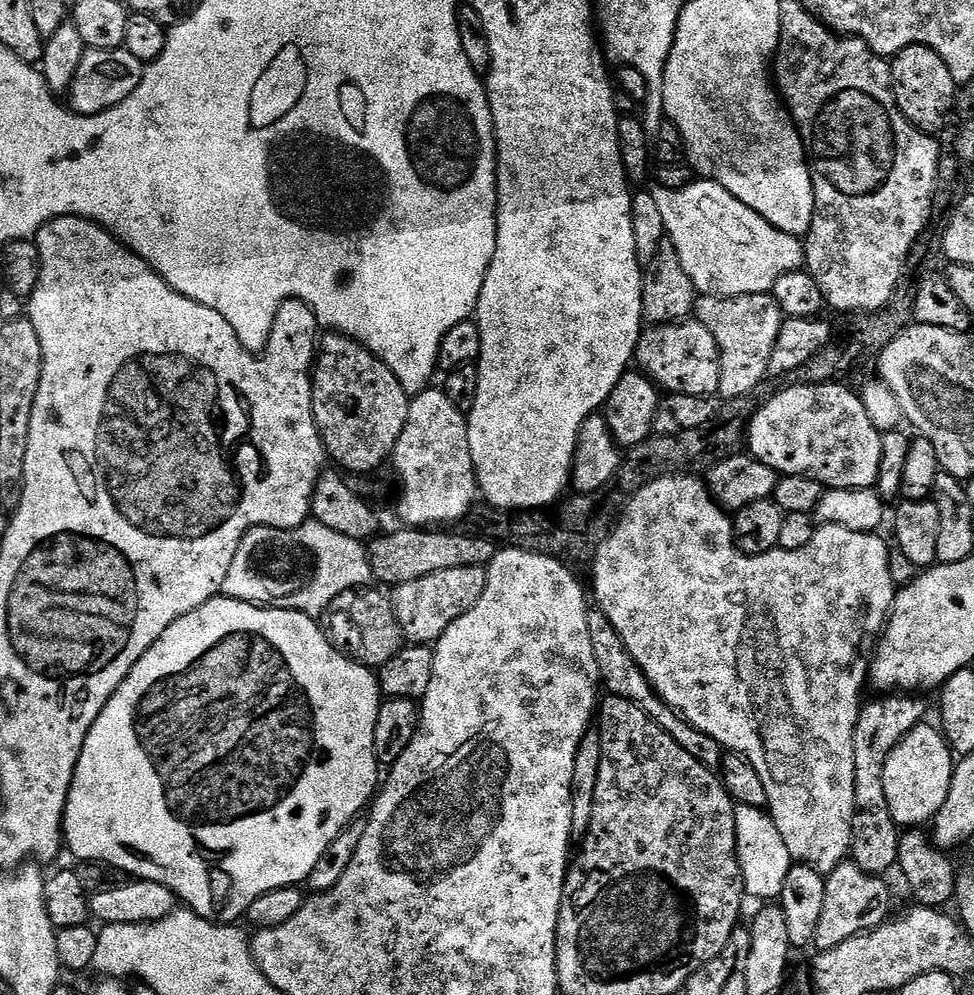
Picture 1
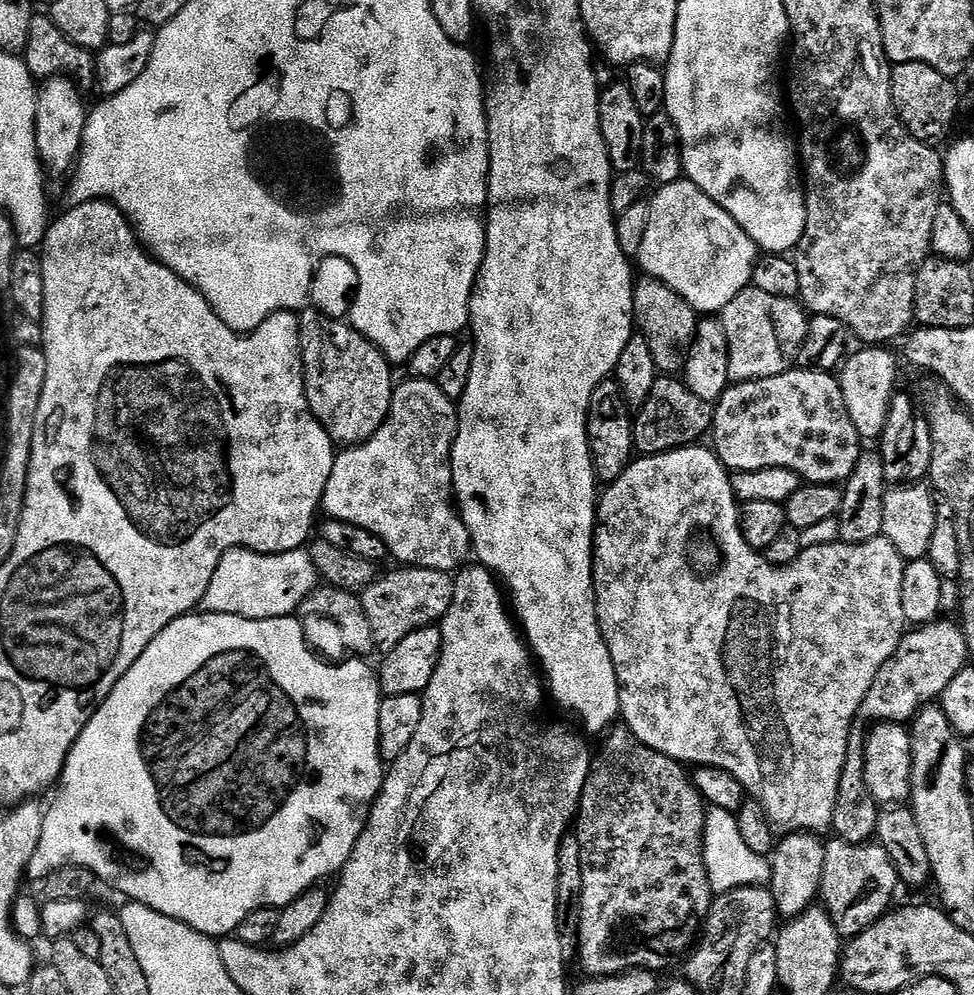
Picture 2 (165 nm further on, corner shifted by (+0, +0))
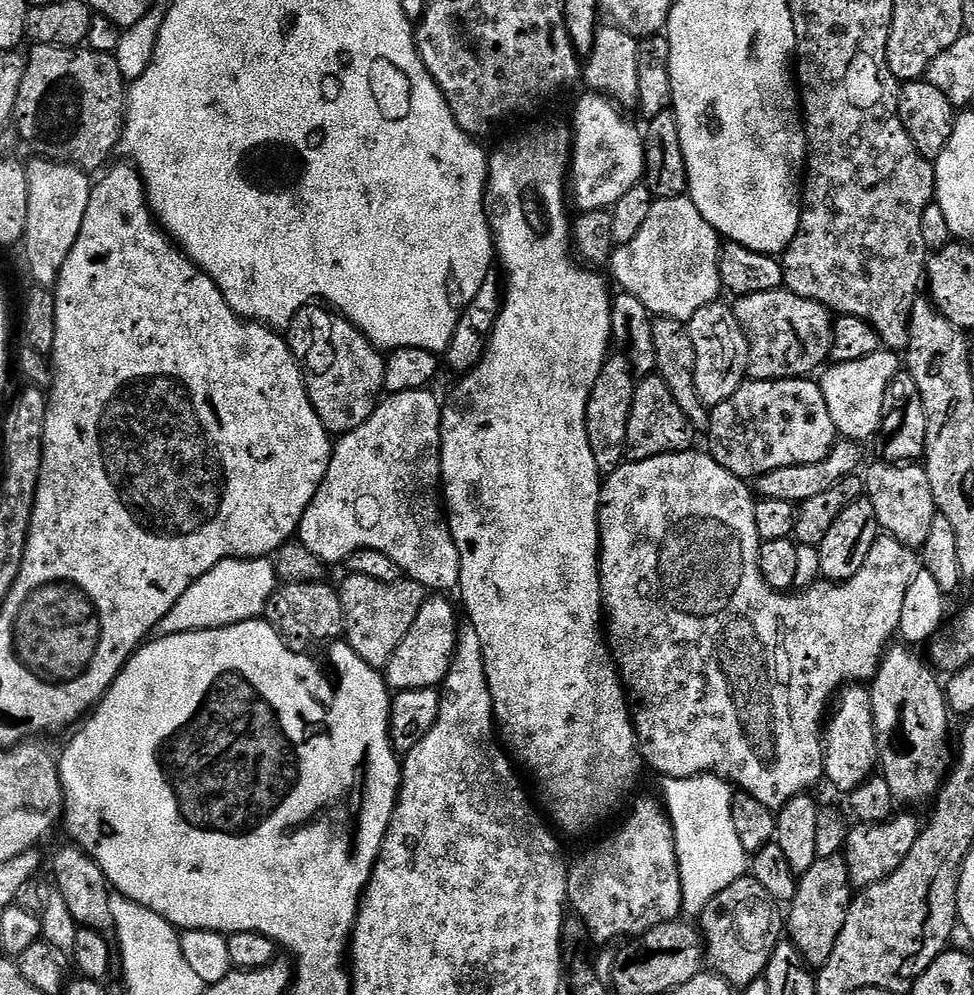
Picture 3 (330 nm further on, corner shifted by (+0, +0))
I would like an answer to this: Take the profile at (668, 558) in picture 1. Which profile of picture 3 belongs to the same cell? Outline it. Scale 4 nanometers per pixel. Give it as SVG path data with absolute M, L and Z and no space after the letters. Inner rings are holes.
M696 451L625 462L618 470L607 473L603 481L600 490L600 599L606 613L606 639L634 713L636 735L640 737L642 755L649 769L673 780L705 774L722 776L737 789L758 798L762 806L778 810L790 802L790 798L811 793L812 787L824 780L824 734L830 705L845 686L868 682L875 676L885 652L893 643L892 635L895 637L899 633L902 601L922 564L913 549L884 534L874 542L866 566L862 566L854 578L843 582L817 582L791 594L776 592L762 578L758 566L762 541L758 526L754 526L756 500L753 489L730 474L730 470L723 468L707 451Z

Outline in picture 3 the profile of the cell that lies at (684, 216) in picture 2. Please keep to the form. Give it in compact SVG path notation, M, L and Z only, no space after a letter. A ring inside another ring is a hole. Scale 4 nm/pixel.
M687 195L669 200L657 200L646 217L642 230L628 244L621 244L613 252L610 261L611 279L621 285L623 291L634 294L644 306L652 311L653 317L687 322L702 310L702 306L717 303L722 293L722 237L719 232L698 214L698 206Z

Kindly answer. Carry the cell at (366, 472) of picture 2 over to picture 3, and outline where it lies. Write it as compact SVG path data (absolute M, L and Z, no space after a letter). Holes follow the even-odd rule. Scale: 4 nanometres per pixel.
M419 388L418 390L410 390L409 392L394 392L385 395L380 403L376 405L374 414L370 419L352 432L343 433L335 441L332 450L332 461L326 470L326 478L322 482L322 486L318 486L318 494L314 494L310 506L306 506L306 514L302 514L302 522L298 529L300 543L304 544L306 550L310 550L310 554L317 556L326 566L332 566L332 564L343 565L355 552L378 550L382 554L390 554L390 558L394 558L394 562L398 562L398 566L402 566L404 573L411 577L411 579L424 585L425 589L435 590L440 594L451 593L451 588L453 591L460 582L460 551L456 545L456 539L452 537L452 529L448 527L446 505L442 499L440 439L443 433L444 408L442 407L442 403L440 404L439 398L432 393L432 390Z

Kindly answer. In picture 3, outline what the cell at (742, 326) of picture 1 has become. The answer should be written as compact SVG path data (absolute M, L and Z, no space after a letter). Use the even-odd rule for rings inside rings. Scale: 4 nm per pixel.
M777 290L741 296L734 307L748 339L748 376L751 379L804 378L831 357L834 316L825 304L807 300L787 290Z

